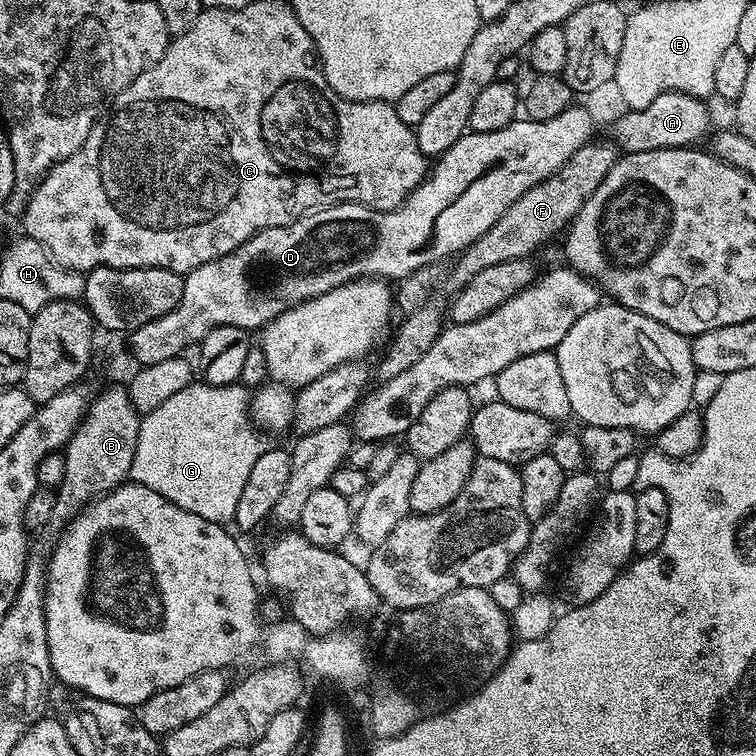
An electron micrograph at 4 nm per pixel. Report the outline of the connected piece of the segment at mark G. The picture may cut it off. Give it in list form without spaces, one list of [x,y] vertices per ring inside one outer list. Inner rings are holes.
[[[203,382],[188,384],[178,394],[173,394],[158,406],[158,410],[143,413],[138,430],[138,446],[134,446],[134,462],[128,475],[131,483],[146,486],[154,494],[162,494],[174,506],[198,514],[215,524],[227,525],[234,521],[234,510],[238,510],[238,498],[253,468],[254,462],[270,446],[265,433],[257,428],[250,411],[250,392],[237,382],[230,386],[210,386]]]

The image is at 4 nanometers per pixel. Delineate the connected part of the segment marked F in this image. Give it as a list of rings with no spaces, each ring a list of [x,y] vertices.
[[[591,142],[582,146],[570,159],[545,182],[531,187],[522,198],[518,198],[510,209],[482,236],[475,240],[457,257],[452,270],[453,289],[464,288],[475,274],[487,267],[496,266],[499,262],[525,259],[542,243],[560,233],[571,223],[578,210],[598,190],[602,178],[610,174],[610,168],[618,159],[618,148],[615,143],[597,144]]]

